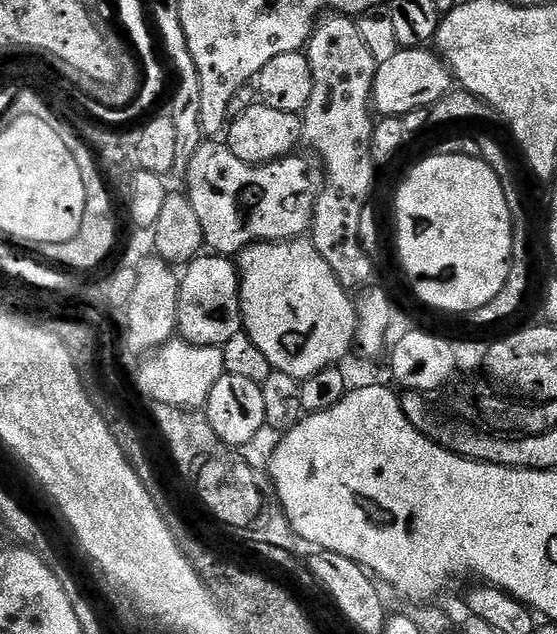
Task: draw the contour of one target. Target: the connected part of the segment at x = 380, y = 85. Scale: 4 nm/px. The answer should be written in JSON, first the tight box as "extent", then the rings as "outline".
{"extent":[373,48,455,118],"outline":[[[398,48],[391,60],[377,64],[373,81],[373,110],[381,118],[400,118],[415,109],[432,108],[454,86],[455,79],[440,54],[429,48]]]}

